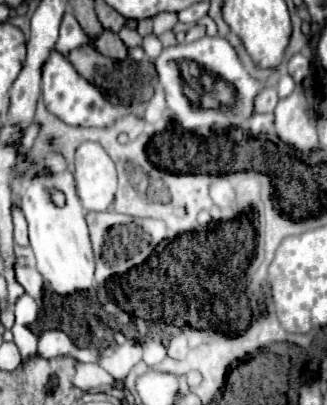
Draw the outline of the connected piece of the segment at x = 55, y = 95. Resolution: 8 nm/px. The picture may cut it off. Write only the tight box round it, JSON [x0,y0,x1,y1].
[42,50,134,128]

